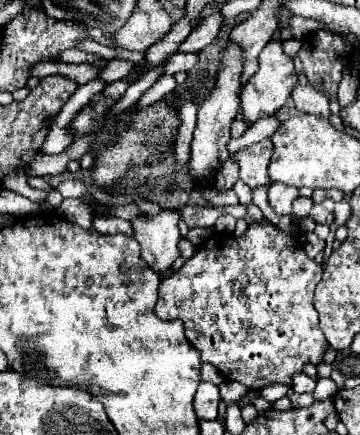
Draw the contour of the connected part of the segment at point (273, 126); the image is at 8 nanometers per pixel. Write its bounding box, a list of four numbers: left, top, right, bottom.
[227,116,281,154]

